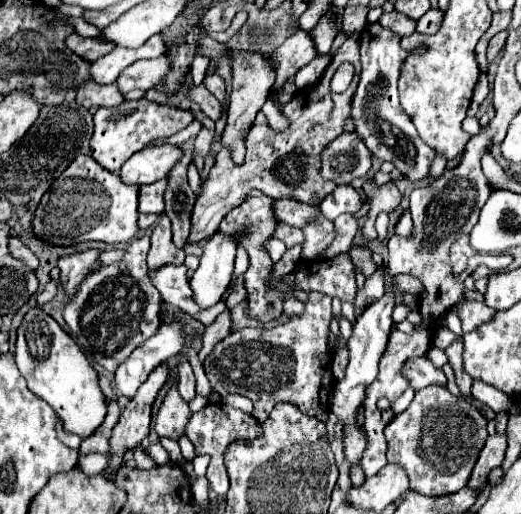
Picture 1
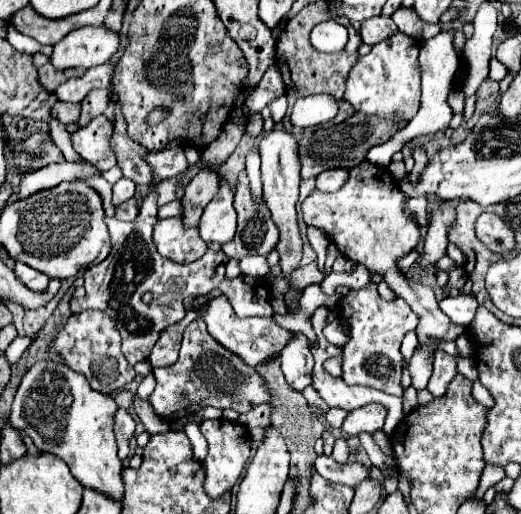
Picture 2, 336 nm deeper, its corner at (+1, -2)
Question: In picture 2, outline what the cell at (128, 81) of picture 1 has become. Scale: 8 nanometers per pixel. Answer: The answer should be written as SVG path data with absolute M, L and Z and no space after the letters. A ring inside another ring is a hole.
M94 89L94 93L88 93L86 99L82 101L82 115L78 119L78 125L84 127L88 125L94 117L102 115L104 109L110 103L110 91L108 89Z

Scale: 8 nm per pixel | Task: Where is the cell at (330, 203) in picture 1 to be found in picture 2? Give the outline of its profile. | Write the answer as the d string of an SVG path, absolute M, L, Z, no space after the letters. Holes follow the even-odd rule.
M196 319L186 327L178 361L170 367L158 367L152 373L156 377L156 389L148 401L152 403L154 411L166 421L192 415L206 405L224 405L222 409L230 407L238 413L248 413L256 405L270 401L270 391L260 373L256 369L248 369L244 361L222 349L222 345L210 337L202 319ZM220 399L228 399L228 403Z

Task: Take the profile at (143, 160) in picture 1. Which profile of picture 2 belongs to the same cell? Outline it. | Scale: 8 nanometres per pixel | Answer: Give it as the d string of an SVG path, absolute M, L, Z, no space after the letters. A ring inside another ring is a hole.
M122 177L118 183L114 183L114 199L112 199L112 203L118 207L120 203L128 201L134 195L134 189L136 189L134 181Z

